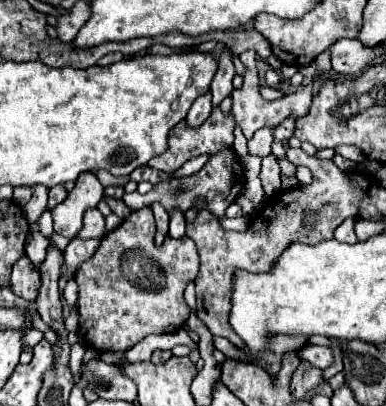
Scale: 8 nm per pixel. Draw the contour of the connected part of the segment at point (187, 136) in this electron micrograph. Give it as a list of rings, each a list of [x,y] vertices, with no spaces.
[[[214,107],[212,109],[212,115],[206,119],[206,123],[202,127],[198,127],[198,131],[194,131],[194,127],[186,127],[186,121],[178,123],[178,127],[174,127],[170,131],[170,139],[168,139],[168,149],[158,155],[158,157],[152,157],[150,159],[150,167],[154,169],[160,169],[164,173],[174,173],[176,169],[180,169],[186,161],[190,161],[192,157],[198,157],[198,155],[214,155],[218,151],[222,151],[222,147],[232,147],[232,141],[234,141],[234,115],[232,113],[222,113],[220,107]]]

